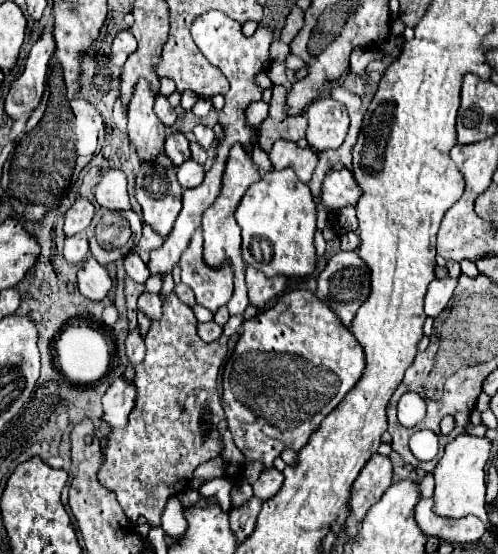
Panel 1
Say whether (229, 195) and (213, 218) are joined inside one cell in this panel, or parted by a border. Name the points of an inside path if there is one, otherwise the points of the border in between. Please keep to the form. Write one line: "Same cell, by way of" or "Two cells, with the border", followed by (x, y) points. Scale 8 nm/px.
Same cell, by way of (227, 209)

